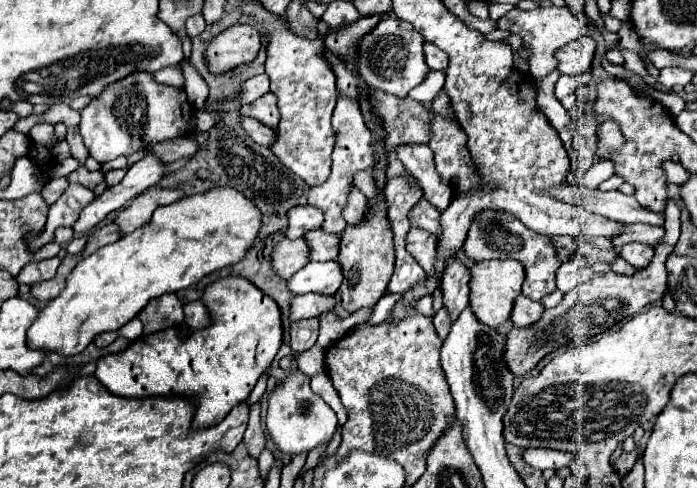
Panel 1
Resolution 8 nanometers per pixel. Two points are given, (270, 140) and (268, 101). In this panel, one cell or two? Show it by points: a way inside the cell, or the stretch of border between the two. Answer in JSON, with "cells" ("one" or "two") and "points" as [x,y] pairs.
{"cells":"two","points":[[242,116],[254,117],[255,119],[261,121],[261,123],[264,123],[265,125],[268,125],[269,127],[276,129]]}

